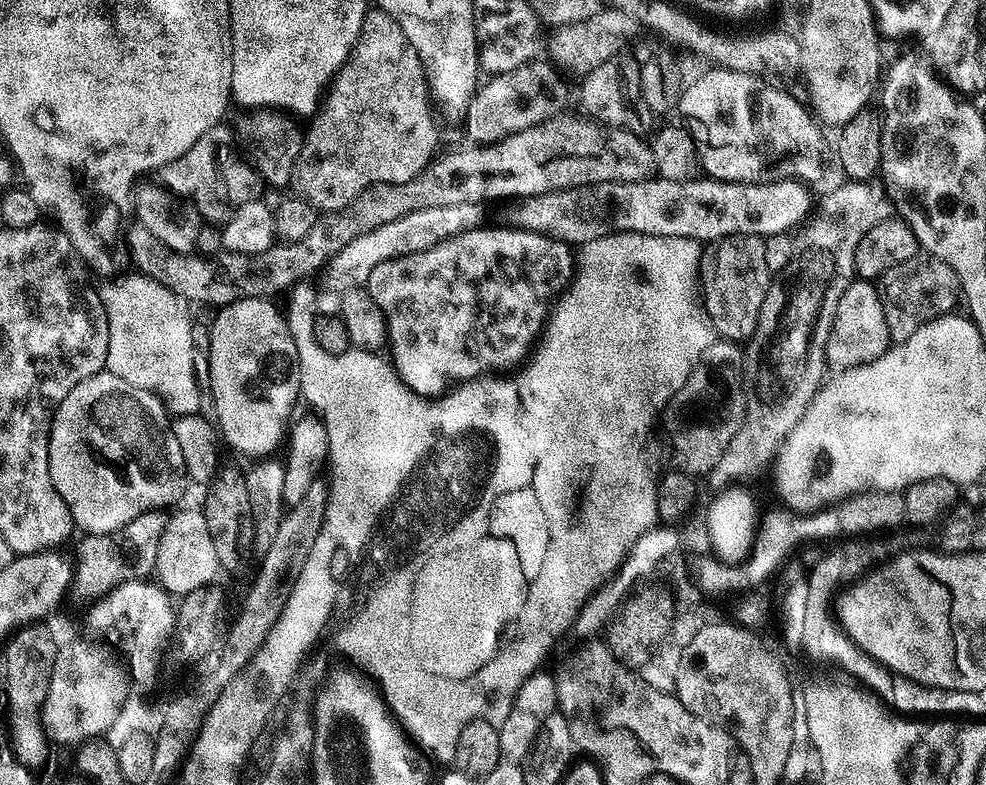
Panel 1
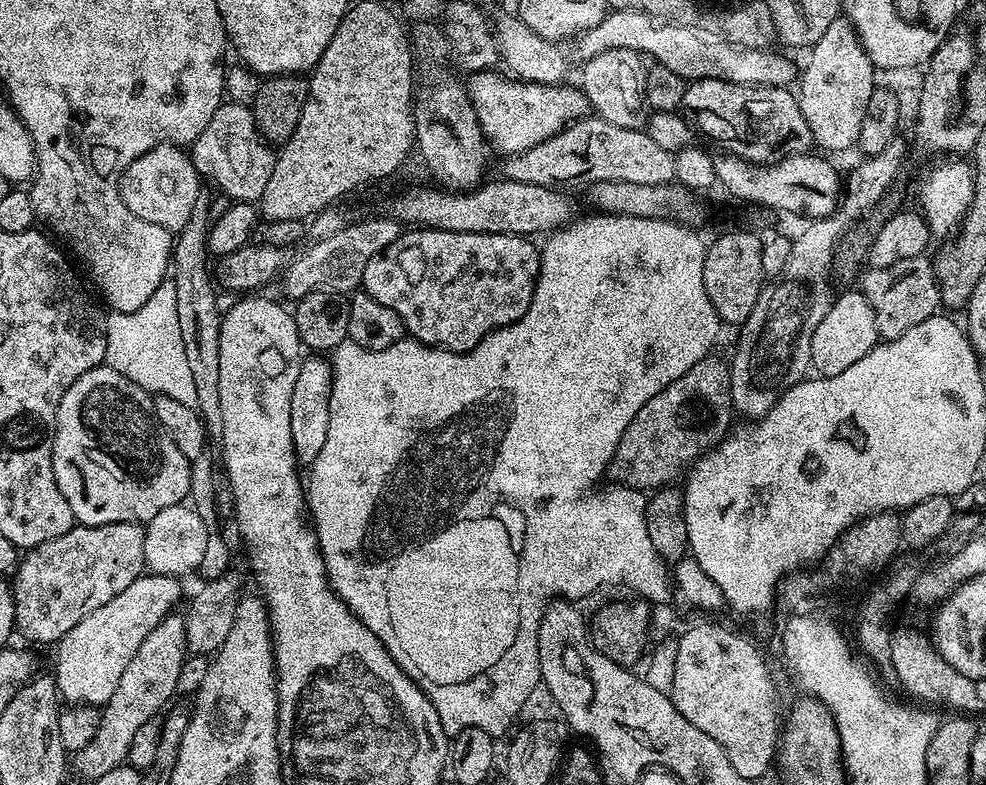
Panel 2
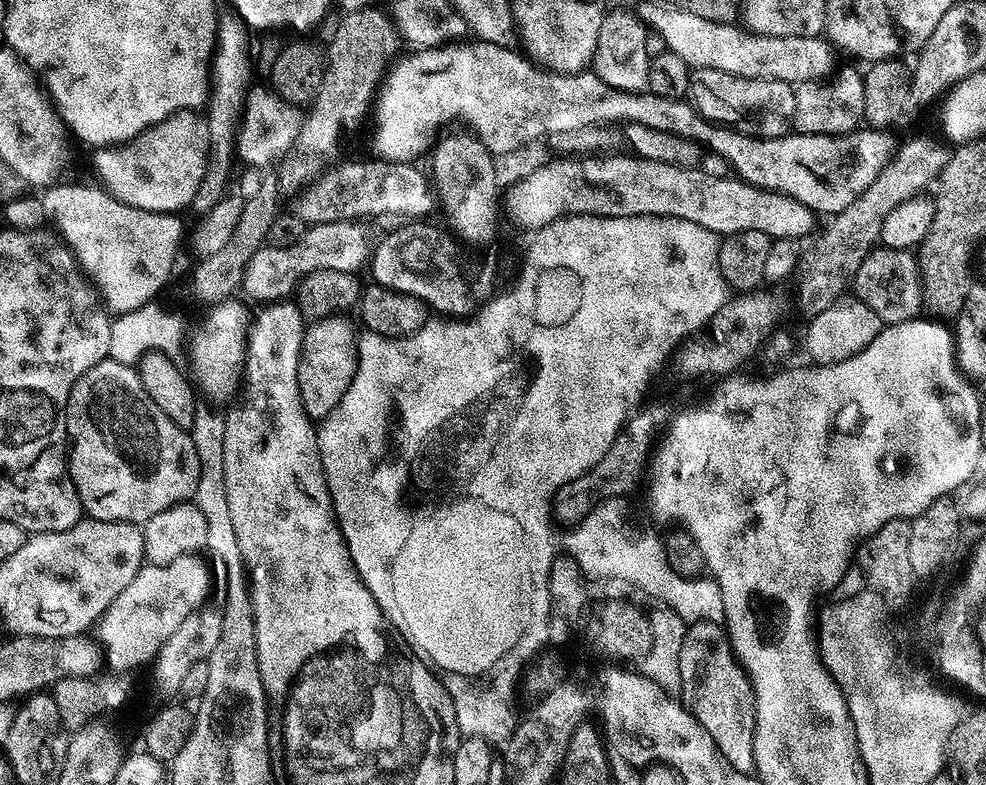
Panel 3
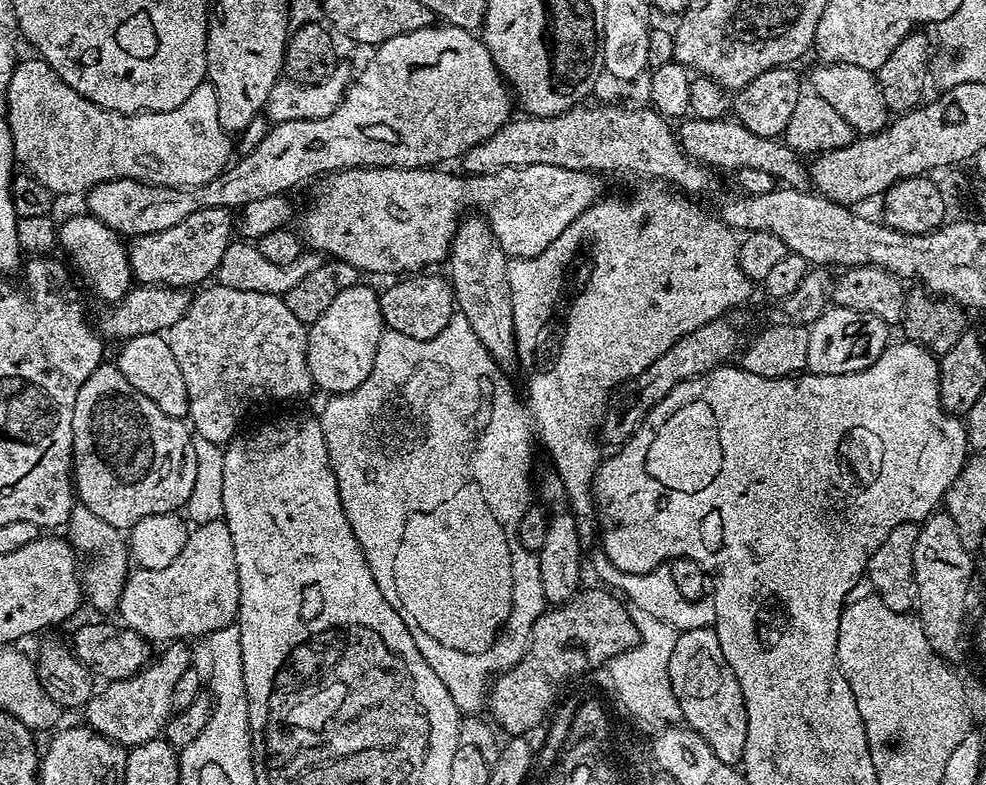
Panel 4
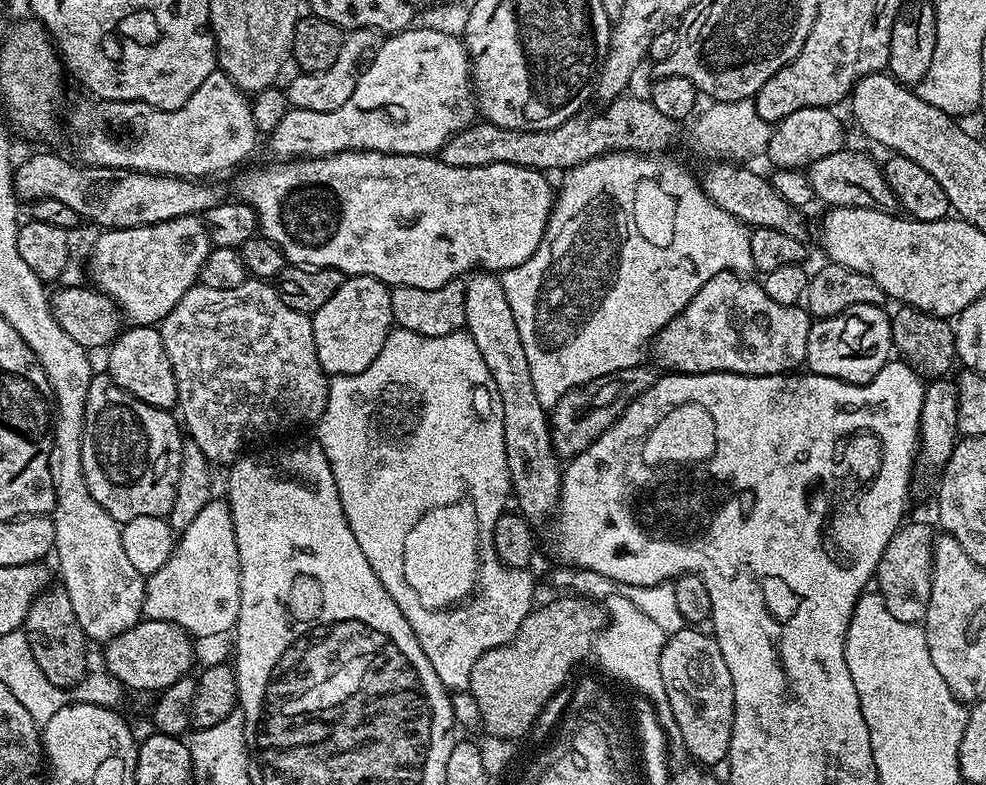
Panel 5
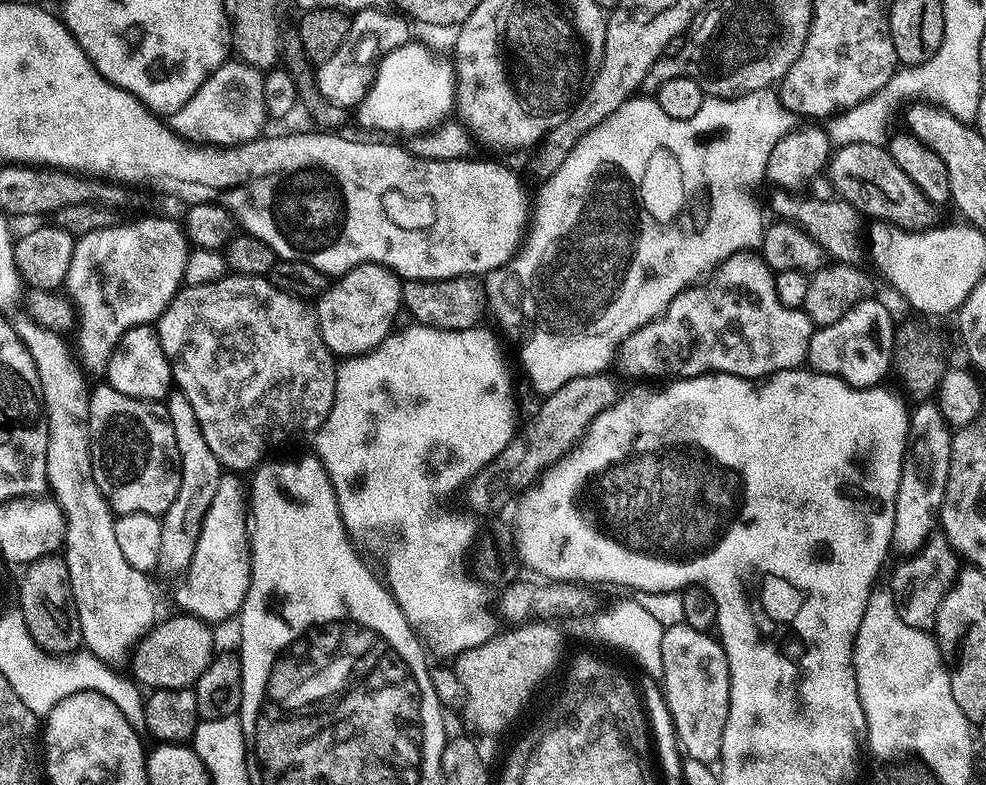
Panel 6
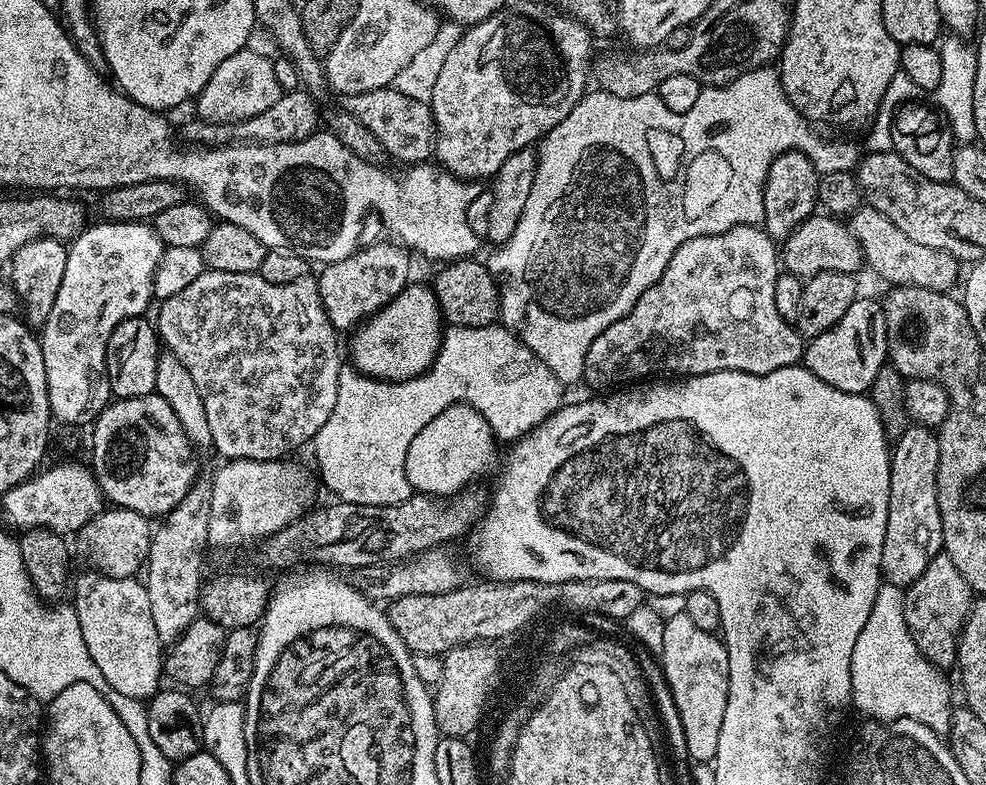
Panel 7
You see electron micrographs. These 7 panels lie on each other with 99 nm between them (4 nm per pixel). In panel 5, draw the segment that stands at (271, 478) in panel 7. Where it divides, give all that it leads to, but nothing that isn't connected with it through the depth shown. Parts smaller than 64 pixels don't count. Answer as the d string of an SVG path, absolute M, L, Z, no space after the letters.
M213 498L208 501L206 506L202 506L198 518L194 518L194 522L190 522L190 526L186 526L186 530L179 533L178 543L172 549L172 556L168 560L166 566L162 566L162 570L158 570L153 576L147 577L144 586L144 616L150 620L161 620L162 622L174 623L180 628L184 628L188 635L192 638L198 636L220 636L223 632L231 633L236 626L238 618L238 610L240 609L240 555L236 549L236 535L232 529L232 512L228 509L228 501L224 498Z

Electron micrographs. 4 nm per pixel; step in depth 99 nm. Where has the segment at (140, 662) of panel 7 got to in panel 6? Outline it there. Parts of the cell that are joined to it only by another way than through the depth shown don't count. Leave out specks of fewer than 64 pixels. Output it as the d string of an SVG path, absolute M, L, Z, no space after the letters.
M16 310L10 316L12 328L26 346L30 358L34 358L38 370L38 382L44 395L44 421L48 423L48 445L46 446L46 474L48 488L54 493L54 499L64 511L64 543L62 557L69 570L72 602L76 604L77 617L80 619L82 644L105 664L119 665L119 660L126 661L130 653L141 640L152 631L157 623L156 592L152 589L149 573L134 570L126 562L126 554L118 546L116 521L111 506L106 502L98 482L92 477L92 439L88 429L88 397L90 390L86 386L85 373L78 365L77 359L63 339L61 333L43 328L33 322L22 310Z

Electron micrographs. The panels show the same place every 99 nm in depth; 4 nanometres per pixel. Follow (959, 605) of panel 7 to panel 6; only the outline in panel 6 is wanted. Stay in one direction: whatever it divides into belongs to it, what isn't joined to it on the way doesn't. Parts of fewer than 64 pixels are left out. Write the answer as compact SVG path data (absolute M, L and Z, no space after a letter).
M934 534L919 552L905 560L908 561L897 566L896 573L890 581L896 603L900 606L902 622L906 622L906 626L915 628L935 629L936 615L939 614L944 599L948 597L948 592L958 577L957 554L944 535Z

